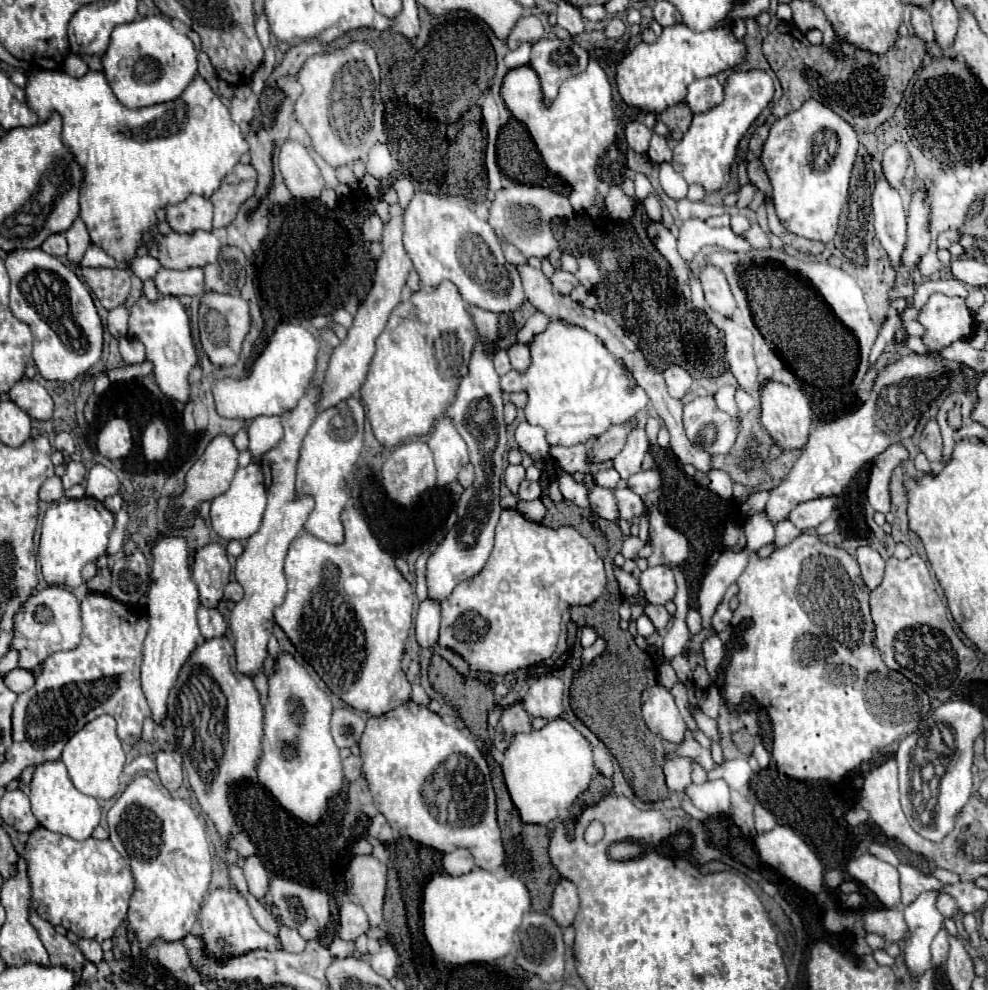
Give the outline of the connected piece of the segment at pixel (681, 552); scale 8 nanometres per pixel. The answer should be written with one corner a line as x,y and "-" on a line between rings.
658,508
648,510
648,516
650,516
650,538
654,546
648,564
682,566
684,560
688,558
688,540
684,538
684,534
674,526
670,526
666,516

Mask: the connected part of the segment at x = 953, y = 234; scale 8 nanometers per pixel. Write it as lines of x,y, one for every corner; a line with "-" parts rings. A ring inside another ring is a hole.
946,230
946,232
942,232
940,236
938,236
938,248
942,250
942,248
950,248
950,244
954,244
954,242
958,242
958,238
960,238
960,234
956,232
956,230

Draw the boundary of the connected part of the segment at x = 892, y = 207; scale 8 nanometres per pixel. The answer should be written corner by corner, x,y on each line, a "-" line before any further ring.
880,174
872,192
872,210
874,210
874,226
878,238
888,252
894,268
900,264
900,256
906,242
906,212
902,208
900,194
890,182

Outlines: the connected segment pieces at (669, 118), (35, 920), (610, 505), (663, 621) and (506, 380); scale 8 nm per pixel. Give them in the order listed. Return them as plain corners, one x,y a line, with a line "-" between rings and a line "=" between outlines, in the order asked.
680,102
680,104
674,104
670,108
666,108
662,114
660,114
660,120
672,130
672,140
680,140
686,130
690,128
690,122
692,122
692,110
686,102
=
34,910
30,912
30,922
40,932
42,944
44,944
44,948
50,954
50,964
52,966
68,966
74,972
82,970
86,958
84,958
84,954
80,952
80,948
74,942
70,942
62,934
56,934
54,928
52,928
52,924
46,922
46,920
42,920
38,914
34,914
=
594,482
592,488
588,488
588,500
590,500
590,508
598,516
602,516
606,520
618,520
618,510
616,510
616,504
614,504
612,490
602,488
=
646,604
644,614
652,620
652,624
656,628
664,628
668,624
668,620
670,620
670,614
666,612
666,608
664,606
656,606
656,604
=
550,320
548,326
546,326
546,330
540,332
540,334
536,334
536,336
528,342
528,346
530,346
530,356
532,356
530,366
528,366
524,372
510,370
508,374
504,374
504,376
502,376
502,390
504,390
504,392
526,392
526,394
528,394
525,418
528,423
534,424
534,426
542,426
542,428
546,430
546,440
548,440
548,444
562,444
562,446
582,444
582,442
586,442
590,436
600,436
600,434
602,434
608,426
612,426
612,424
624,424
624,422
628,422
628,420
632,420
632,418
634,418
640,410
644,410
644,406
648,404
648,398
644,396
644,390
638,388
638,386
630,380
630,374
626,372
624,364
620,364
620,360
616,360
616,358
608,352
608,348
602,344
602,340
600,340
598,336
586,332
586,330
580,328
580,326
566,324
566,322
562,322
562,320

